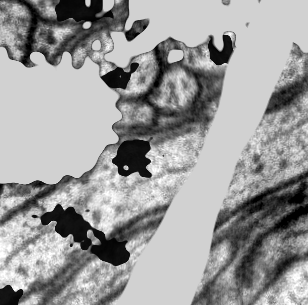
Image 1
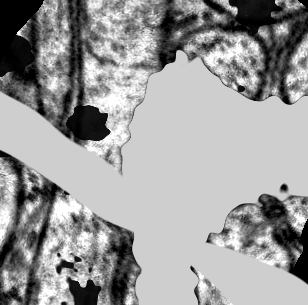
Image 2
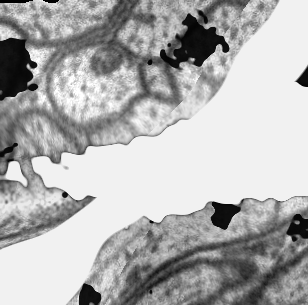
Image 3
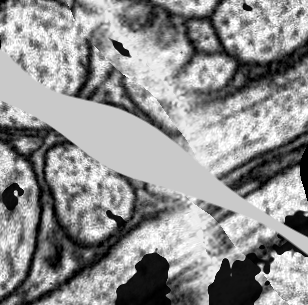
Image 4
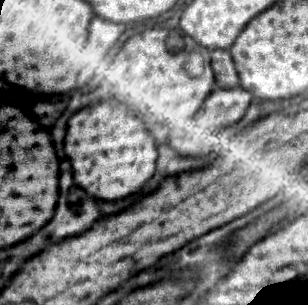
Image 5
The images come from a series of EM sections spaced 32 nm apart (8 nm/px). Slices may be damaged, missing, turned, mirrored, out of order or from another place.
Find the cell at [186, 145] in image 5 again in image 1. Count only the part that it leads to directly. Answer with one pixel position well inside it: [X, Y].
[133, 114]

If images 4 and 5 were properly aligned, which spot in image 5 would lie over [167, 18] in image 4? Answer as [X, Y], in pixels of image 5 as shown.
[197, 46]

